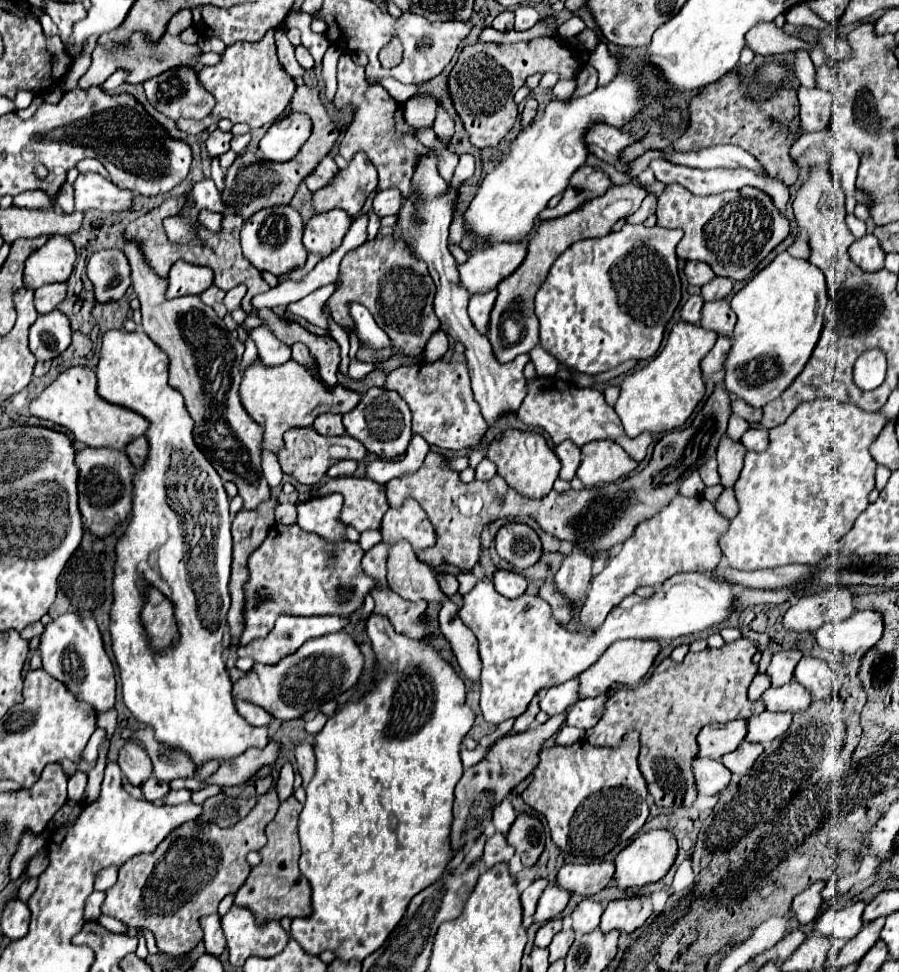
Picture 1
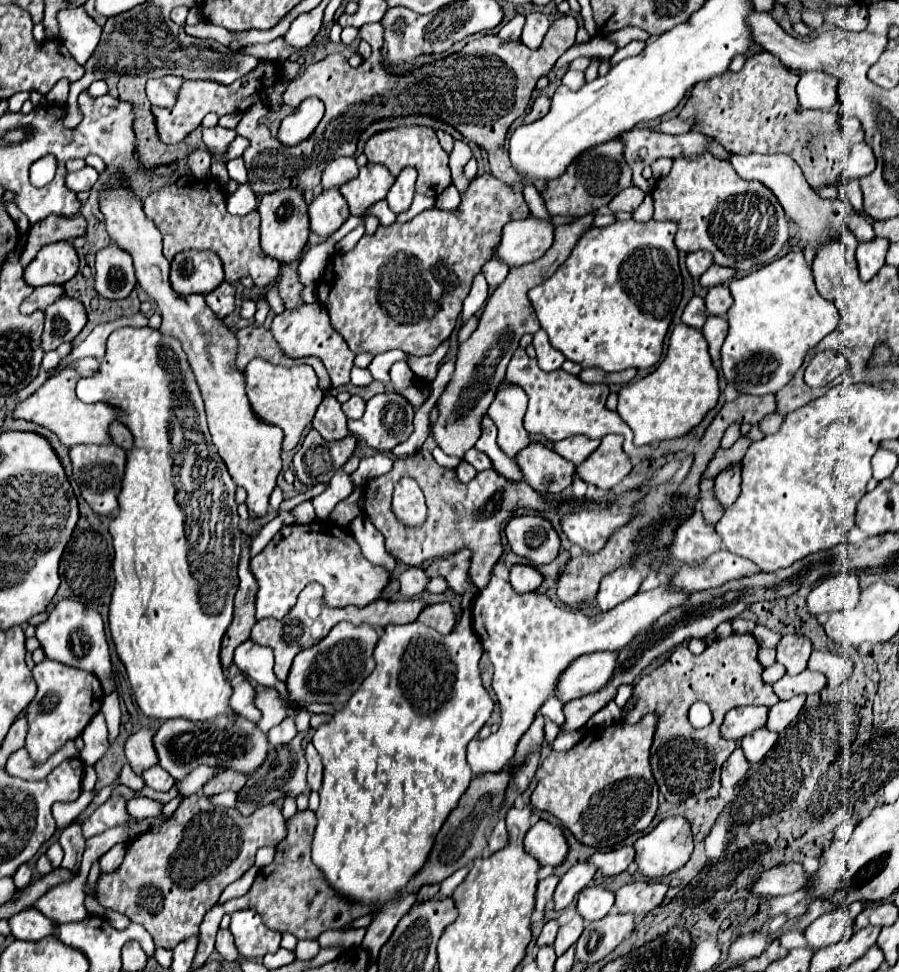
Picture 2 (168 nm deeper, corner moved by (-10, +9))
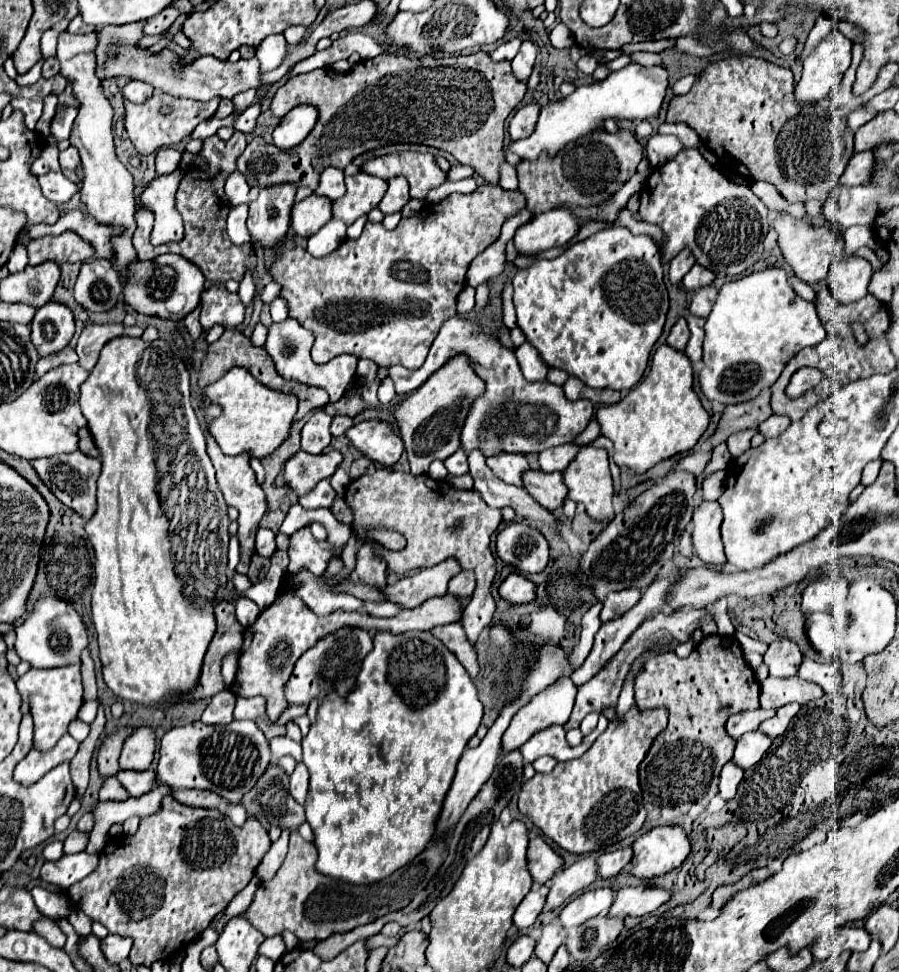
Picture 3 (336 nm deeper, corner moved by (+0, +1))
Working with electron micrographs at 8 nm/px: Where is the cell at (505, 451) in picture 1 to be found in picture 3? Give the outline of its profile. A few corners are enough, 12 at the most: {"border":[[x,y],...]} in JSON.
{"border":[[529,469],[523,487],[549,511],[561,507],[561,473]]}

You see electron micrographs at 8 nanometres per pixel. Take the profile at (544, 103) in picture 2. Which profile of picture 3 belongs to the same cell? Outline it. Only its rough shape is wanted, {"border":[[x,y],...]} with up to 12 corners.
{"border":[[527,103],[509,123],[513,141],[533,133],[539,103]]}

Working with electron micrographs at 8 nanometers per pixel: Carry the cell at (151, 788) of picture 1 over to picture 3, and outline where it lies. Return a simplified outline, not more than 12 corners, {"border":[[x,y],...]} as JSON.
{"border":[[153,769],[119,771],[117,779],[131,797],[157,787]]}

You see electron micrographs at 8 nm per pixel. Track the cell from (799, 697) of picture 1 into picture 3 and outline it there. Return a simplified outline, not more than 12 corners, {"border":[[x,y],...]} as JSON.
{"border":[[767,677],[761,707],[805,705],[823,697],[817,683],[801,677]]}

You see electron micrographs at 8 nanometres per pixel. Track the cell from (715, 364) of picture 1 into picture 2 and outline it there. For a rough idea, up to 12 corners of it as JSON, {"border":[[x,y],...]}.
{"border":[[709,315],[703,337],[709,345],[709,355],[719,361],[719,347],[727,335],[727,321]]}

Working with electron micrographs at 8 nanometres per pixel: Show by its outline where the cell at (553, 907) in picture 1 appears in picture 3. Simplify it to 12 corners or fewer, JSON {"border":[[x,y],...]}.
{"border":[[593,857],[555,873],[547,907],[557,909],[595,881]]}

